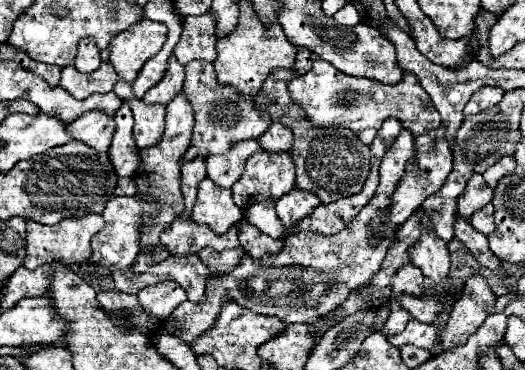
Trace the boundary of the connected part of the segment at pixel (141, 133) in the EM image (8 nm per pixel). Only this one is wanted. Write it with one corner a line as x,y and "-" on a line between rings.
120,80
114,86
114,92
130,104
130,110
134,114
134,140
138,148
146,148
150,144
156,144
162,138
164,132
164,116
166,106
148,106
142,100
138,100
128,84
122,84

